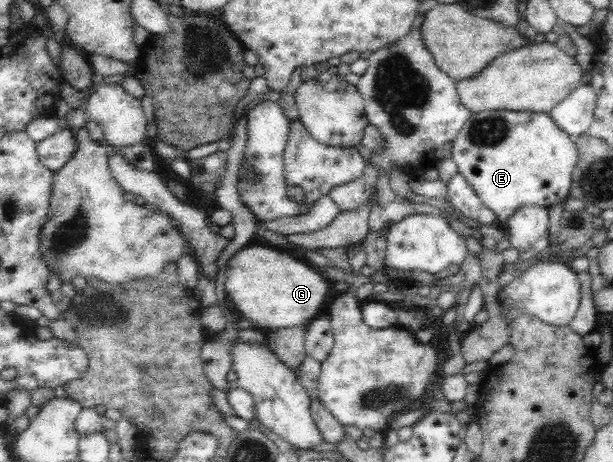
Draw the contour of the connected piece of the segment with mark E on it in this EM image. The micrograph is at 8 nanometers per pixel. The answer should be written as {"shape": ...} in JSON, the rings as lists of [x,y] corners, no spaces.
{"shape":[[[495,110],[472,113],[453,142],[452,159],[457,164],[458,174],[469,183],[480,203],[494,214],[502,227],[513,213],[521,211],[521,207],[549,208],[569,196],[578,150],[575,139],[557,127],[549,112]]]}

